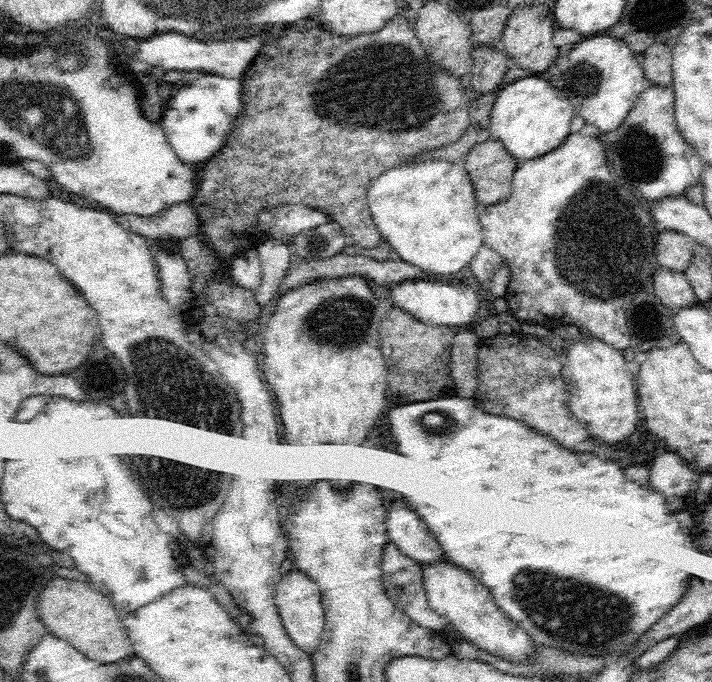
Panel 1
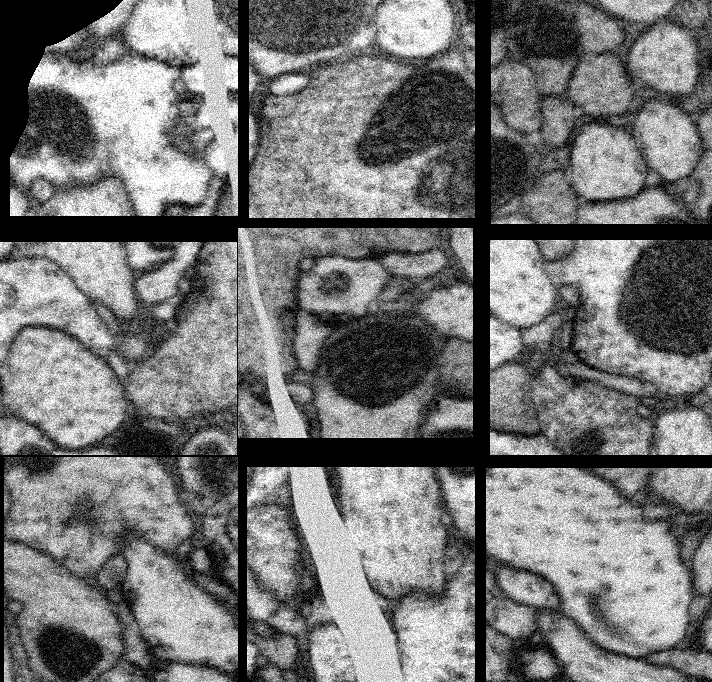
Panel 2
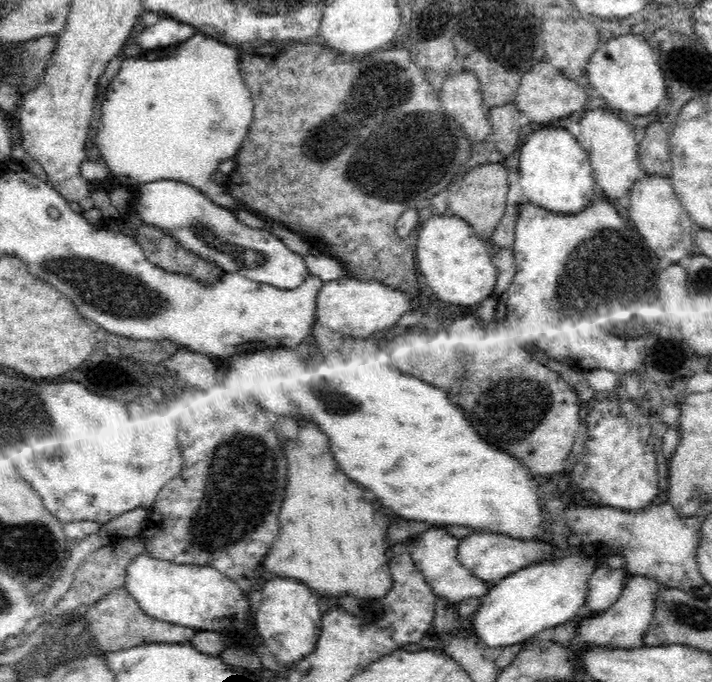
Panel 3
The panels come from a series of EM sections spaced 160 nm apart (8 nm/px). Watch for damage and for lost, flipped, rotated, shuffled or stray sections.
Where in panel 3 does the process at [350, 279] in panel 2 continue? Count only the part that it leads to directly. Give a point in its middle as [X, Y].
[199, 226]

